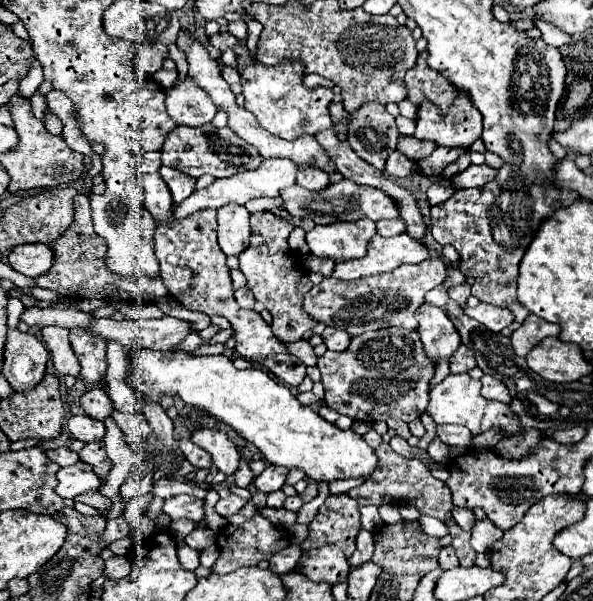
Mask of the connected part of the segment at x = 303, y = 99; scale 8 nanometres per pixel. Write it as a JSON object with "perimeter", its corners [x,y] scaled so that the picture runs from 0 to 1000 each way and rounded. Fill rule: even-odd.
{"perimeter":[[[368,53],[361,60],[351,60],[354,77],[398,87],[398,116],[408,130],[408,160],[411,160],[411,180],[432,193],[438,210],[452,216],[455,223],[482,233],[496,233],[503,223],[523,223],[533,226],[533,220],[560,210],[553,193],[553,173],[560,170],[560,150],[556,146],[516,146],[509,140],[509,120],[513,106],[503,97],[479,97],[465,110],[445,110],[438,106],[411,70],[405,70],[388,53]]]}

